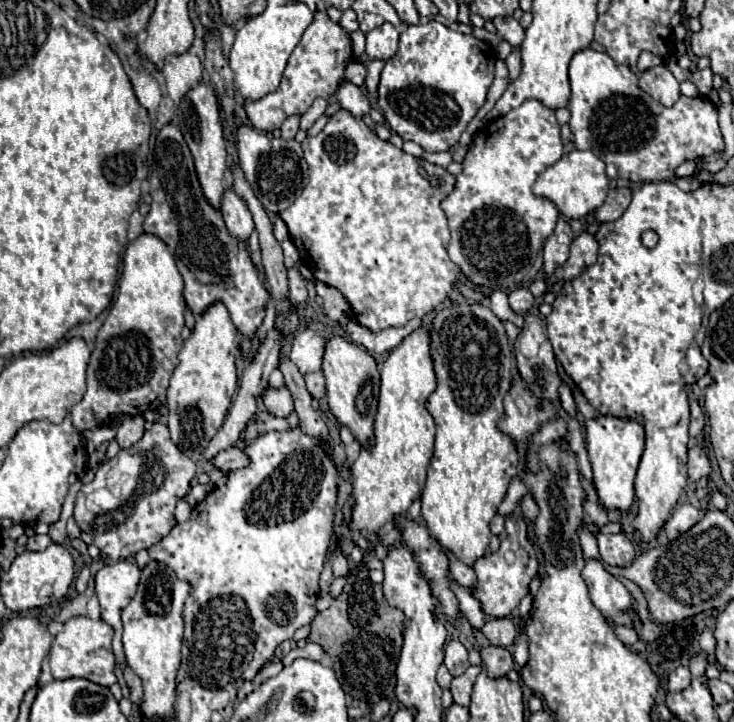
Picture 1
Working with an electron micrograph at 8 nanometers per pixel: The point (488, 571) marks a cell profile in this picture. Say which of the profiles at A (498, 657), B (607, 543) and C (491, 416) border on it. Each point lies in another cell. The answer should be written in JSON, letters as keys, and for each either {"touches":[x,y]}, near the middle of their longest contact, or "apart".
{"A":"apart","B":"apart","C":{"touches":[480,557]}}

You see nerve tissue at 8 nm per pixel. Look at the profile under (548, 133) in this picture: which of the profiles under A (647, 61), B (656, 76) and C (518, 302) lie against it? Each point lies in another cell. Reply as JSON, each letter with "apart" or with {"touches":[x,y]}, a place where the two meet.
{"A":"apart","B":"apart","C":{"touches":[517,288]}}

